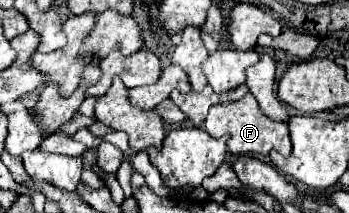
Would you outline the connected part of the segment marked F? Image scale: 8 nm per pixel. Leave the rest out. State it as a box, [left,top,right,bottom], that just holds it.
[203,94,291,158]

